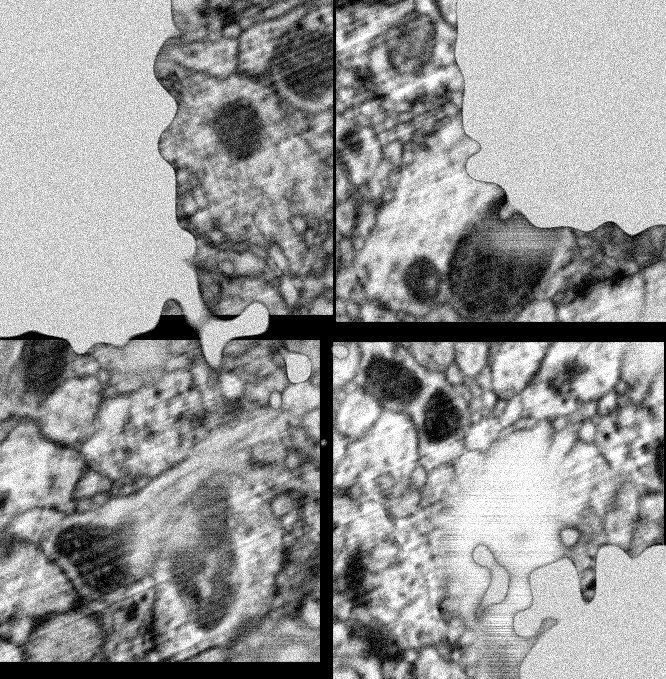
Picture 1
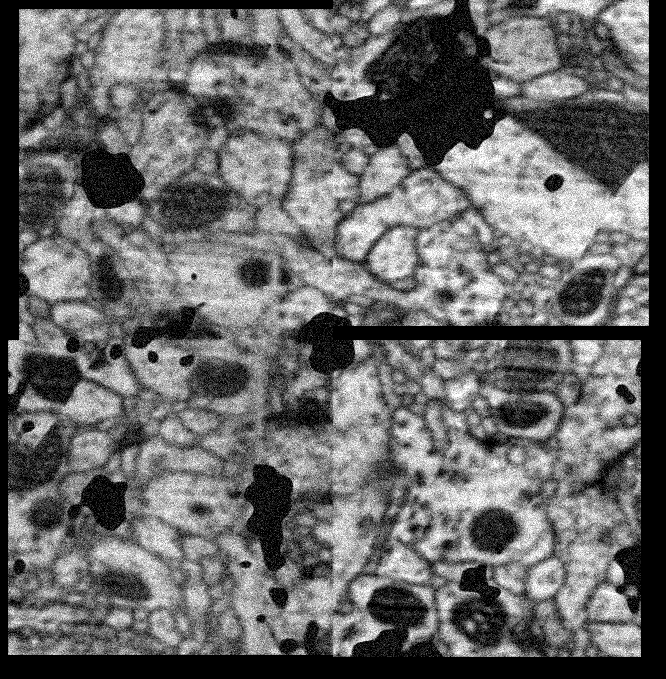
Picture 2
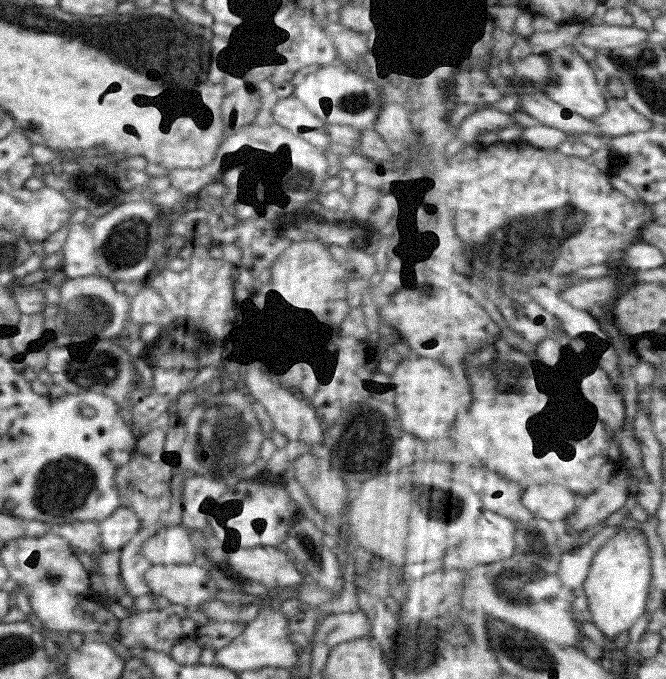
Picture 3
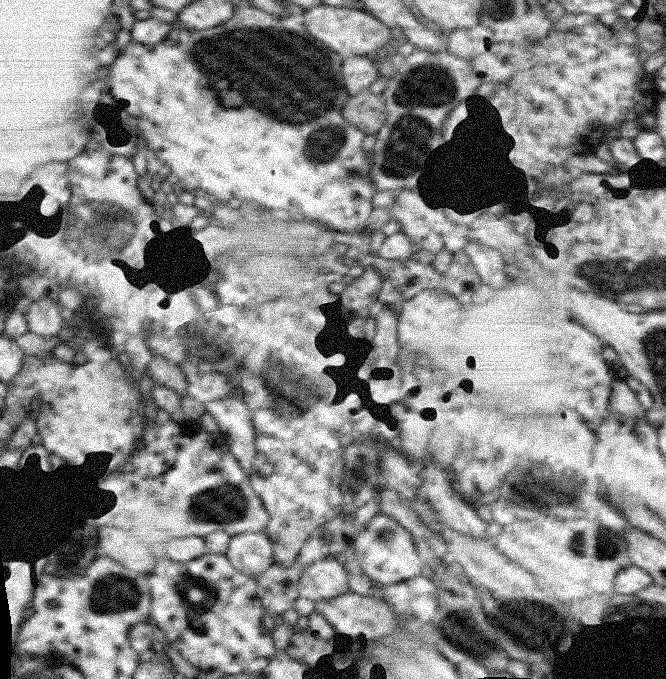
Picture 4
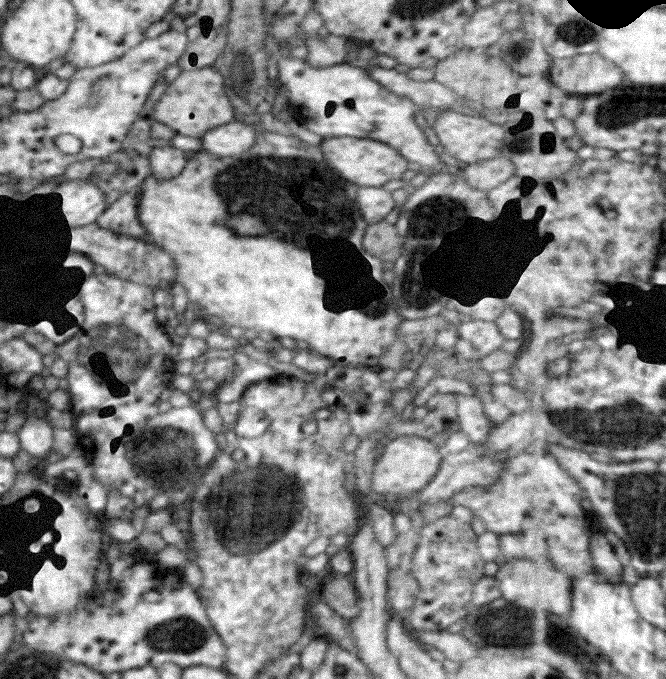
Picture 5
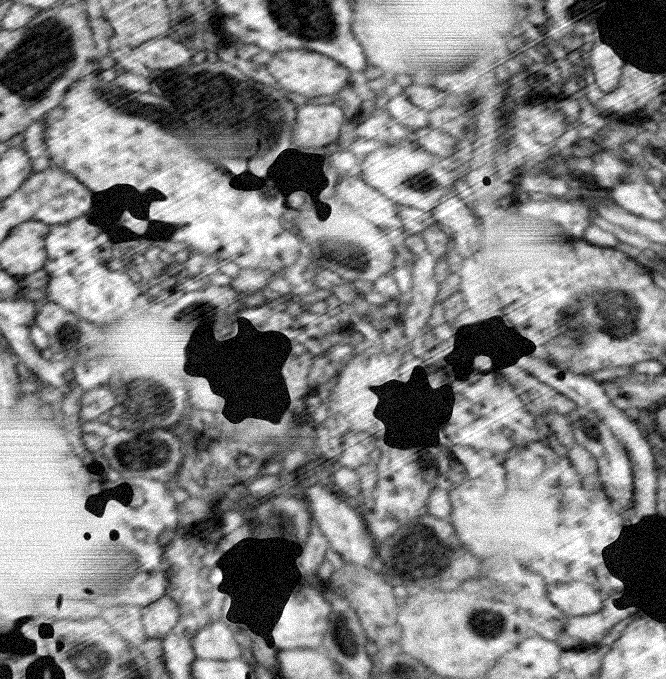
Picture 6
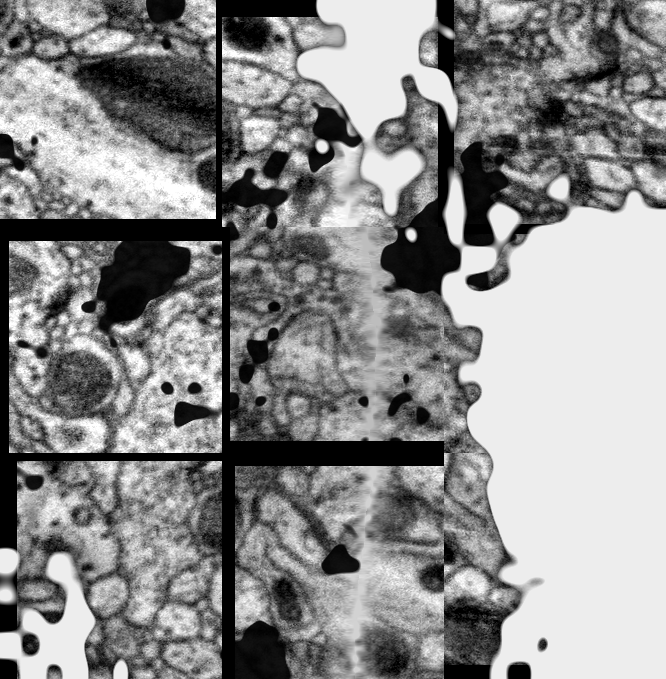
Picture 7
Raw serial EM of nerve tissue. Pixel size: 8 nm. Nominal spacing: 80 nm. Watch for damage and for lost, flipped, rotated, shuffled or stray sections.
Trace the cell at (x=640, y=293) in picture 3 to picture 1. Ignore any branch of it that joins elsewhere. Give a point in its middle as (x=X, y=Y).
(x=58, y=648)

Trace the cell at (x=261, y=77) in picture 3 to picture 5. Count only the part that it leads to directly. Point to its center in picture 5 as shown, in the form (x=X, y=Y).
(x=376, y=204)

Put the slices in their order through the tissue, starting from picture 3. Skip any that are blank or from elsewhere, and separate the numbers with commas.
3, 6, 2, 7, 1, 4, 5

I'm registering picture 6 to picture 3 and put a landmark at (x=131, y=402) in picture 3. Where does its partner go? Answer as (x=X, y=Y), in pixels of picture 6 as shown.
(x=183, y=491)

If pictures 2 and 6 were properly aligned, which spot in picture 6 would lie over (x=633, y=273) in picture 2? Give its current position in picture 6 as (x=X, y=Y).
(x=242, y=307)

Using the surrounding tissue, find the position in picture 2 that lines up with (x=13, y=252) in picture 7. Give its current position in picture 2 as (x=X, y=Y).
(x=450, y=274)

